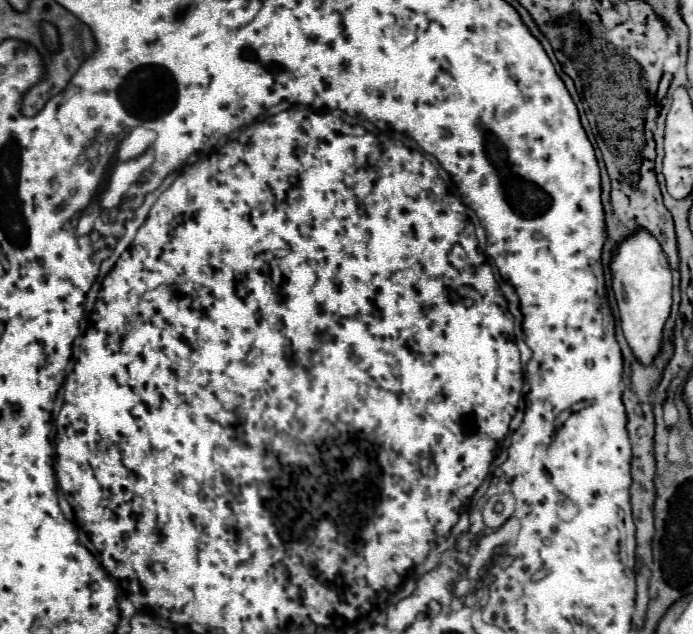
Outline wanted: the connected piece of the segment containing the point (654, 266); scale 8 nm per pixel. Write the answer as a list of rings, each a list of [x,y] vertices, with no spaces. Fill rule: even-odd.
[[[637,232],[625,240],[611,260],[613,270],[613,292],[619,304],[621,328],[631,346],[635,358],[641,364],[653,364],[657,354],[663,350],[663,326],[671,314],[671,270],[665,252],[649,236],[649,232]]]

